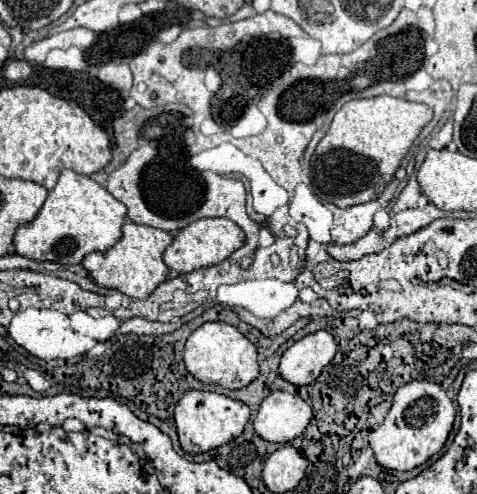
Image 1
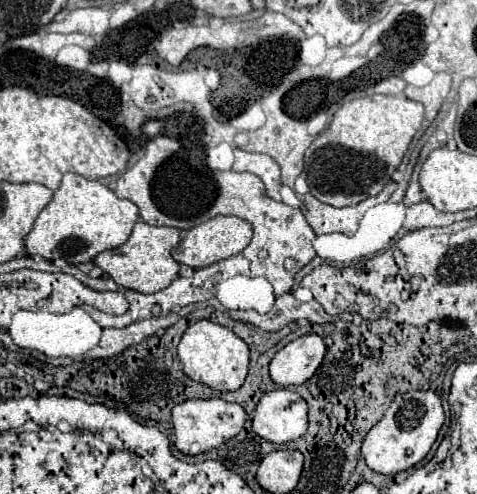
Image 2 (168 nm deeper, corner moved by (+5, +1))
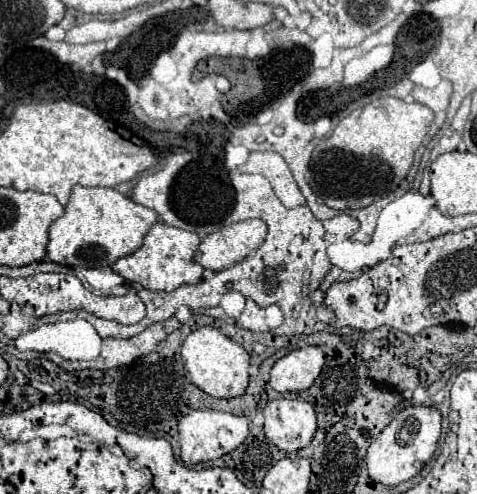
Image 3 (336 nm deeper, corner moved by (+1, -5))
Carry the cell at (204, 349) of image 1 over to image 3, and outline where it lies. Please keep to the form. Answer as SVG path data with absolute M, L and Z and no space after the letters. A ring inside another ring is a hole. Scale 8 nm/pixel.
M211 326L197 328L191 332L181 348L181 356L185 362L185 368L191 376L191 382L207 392L213 398L233 398L233 396L243 396L247 390L249 382L249 354L233 340L223 336L219 330Z

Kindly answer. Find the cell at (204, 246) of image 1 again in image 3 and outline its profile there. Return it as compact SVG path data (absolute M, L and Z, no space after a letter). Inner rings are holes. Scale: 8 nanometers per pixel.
M259 218L225 226L201 240L199 250L195 252L195 262L215 272L225 270L257 250L265 236L267 224Z

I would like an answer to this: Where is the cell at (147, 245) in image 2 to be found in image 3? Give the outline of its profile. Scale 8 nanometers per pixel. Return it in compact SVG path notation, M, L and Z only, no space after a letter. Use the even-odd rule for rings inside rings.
M159 222L149 230L149 234L145 236L143 246L137 252L133 252L133 254L129 254L125 258L119 258L113 264L113 270L117 274L121 274L123 278L127 278L129 282L141 284L143 288L173 292L181 284L197 284L203 278L205 268L199 266L193 260L193 254L197 250L199 242L201 240L199 240L199 236L195 232L181 230L181 228Z

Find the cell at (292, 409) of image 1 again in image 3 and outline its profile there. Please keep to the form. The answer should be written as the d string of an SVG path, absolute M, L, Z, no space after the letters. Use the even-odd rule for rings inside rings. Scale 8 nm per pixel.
M279 398L271 400L265 414L265 436L283 452L291 454L305 446L315 436L317 418L315 410L307 400Z

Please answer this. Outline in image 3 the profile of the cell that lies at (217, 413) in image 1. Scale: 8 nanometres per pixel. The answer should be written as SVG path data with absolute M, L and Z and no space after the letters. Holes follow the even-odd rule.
M193 410L179 422L179 442L181 442L181 460L185 464L199 464L217 460L223 454L233 452L249 434L249 420L243 416L233 416L219 410Z

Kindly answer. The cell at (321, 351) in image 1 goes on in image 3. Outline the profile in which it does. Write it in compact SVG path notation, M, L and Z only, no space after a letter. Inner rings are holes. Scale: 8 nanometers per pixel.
M305 346L279 358L271 368L271 388L277 392L299 392L313 386L321 374L325 354L319 346Z

